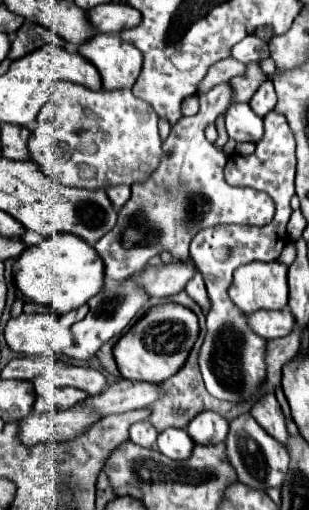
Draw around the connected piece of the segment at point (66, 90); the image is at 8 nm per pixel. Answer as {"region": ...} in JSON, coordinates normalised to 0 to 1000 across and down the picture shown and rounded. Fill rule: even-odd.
{"region":[[[191,159],[172,175],[165,194],[139,206],[100,253],[87,292],[94,316],[113,320],[159,351],[210,367],[249,371],[346,371],[366,363],[463,359],[508,331],[521,312],[521,273],[508,257],[508,225],[482,202],[443,194],[417,175],[372,178],[288,178],[249,163]]]}

